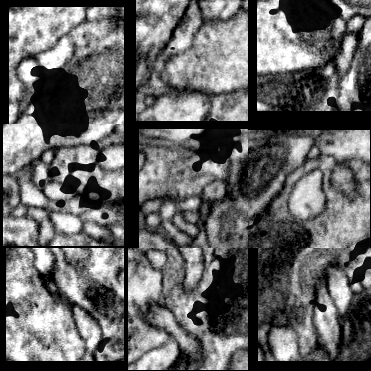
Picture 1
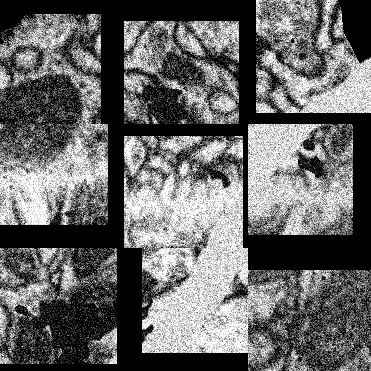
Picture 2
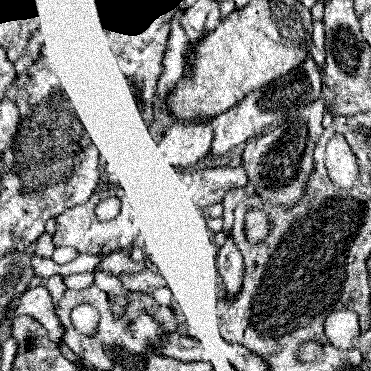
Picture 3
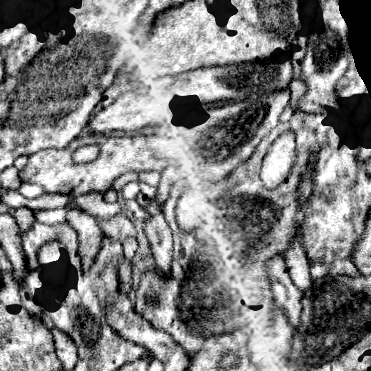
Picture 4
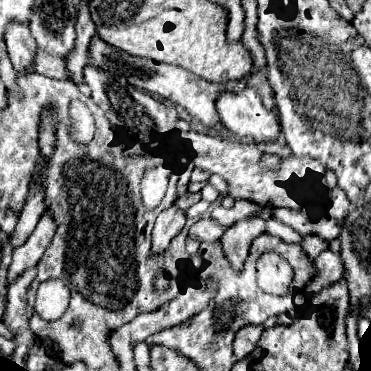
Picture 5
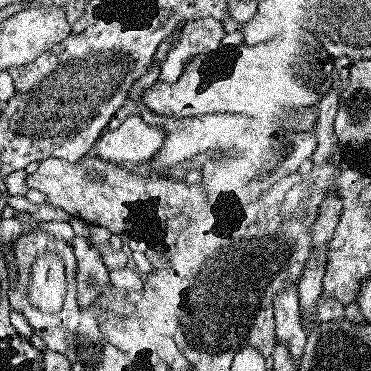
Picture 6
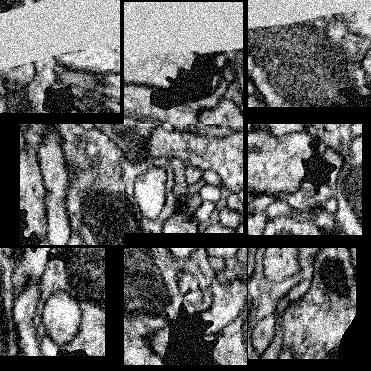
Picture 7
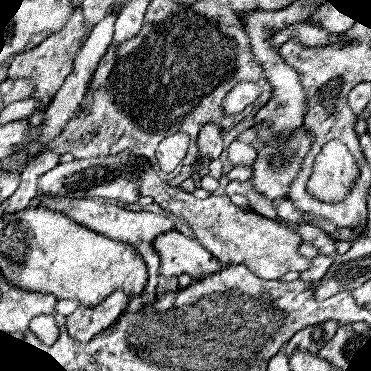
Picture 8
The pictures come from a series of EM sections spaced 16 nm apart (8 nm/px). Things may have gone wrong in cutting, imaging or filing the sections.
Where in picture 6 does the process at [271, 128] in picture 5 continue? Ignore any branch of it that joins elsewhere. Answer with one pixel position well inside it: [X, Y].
[134, 141]

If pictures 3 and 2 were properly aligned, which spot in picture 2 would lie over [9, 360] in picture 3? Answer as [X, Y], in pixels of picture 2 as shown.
[324, 28]

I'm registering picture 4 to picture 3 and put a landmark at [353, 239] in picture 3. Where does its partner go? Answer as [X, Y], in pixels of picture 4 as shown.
[254, 242]

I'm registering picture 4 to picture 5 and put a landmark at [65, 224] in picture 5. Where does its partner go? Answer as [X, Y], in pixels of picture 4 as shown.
[252, 258]

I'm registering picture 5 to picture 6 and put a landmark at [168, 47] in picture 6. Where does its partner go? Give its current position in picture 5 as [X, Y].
[248, 6]

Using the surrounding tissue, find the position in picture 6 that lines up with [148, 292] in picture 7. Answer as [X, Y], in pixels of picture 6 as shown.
[196, 324]

